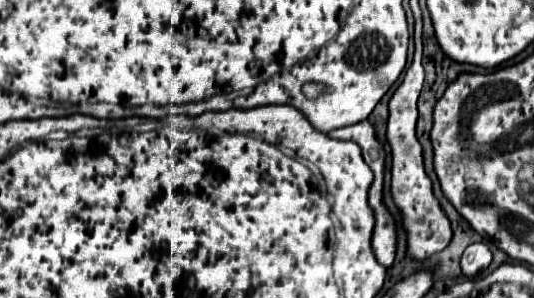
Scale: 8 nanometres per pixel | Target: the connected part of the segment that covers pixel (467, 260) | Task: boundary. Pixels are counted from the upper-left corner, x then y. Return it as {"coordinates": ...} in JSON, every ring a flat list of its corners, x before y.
{"coordinates":[[473,243,465,249,463,257,461,257,461,269,463,275,467,277,477,277,479,273,483,273,487,267,491,265,491,251,485,243]]}

